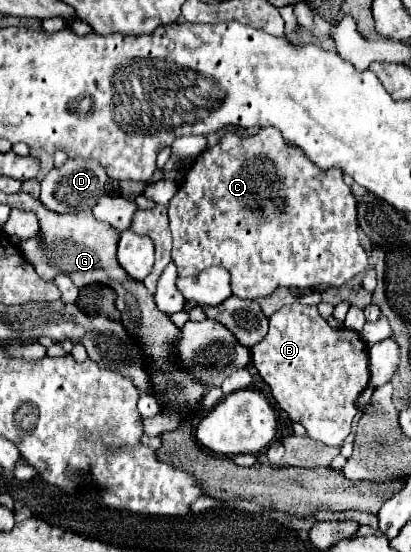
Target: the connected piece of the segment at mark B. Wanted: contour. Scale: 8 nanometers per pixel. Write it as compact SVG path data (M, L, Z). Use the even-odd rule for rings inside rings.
M293 302L269 318L267 336L249 350L253 366L289 418L301 422L311 438L327 446L343 446L357 414L353 400L369 384L369 352L361 336L331 328L317 306Z

